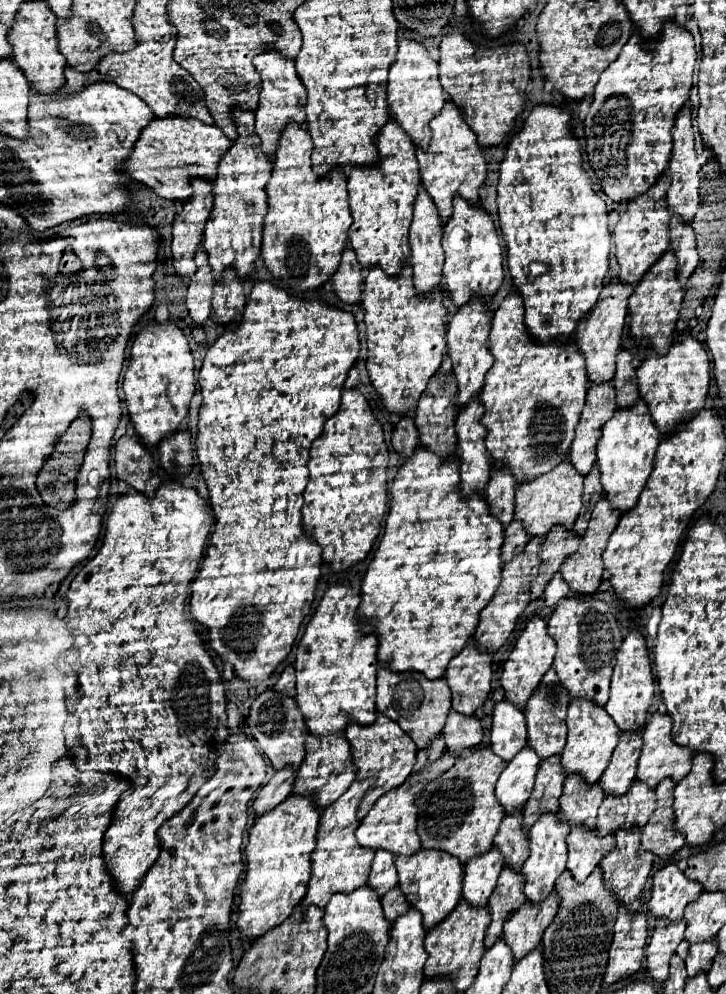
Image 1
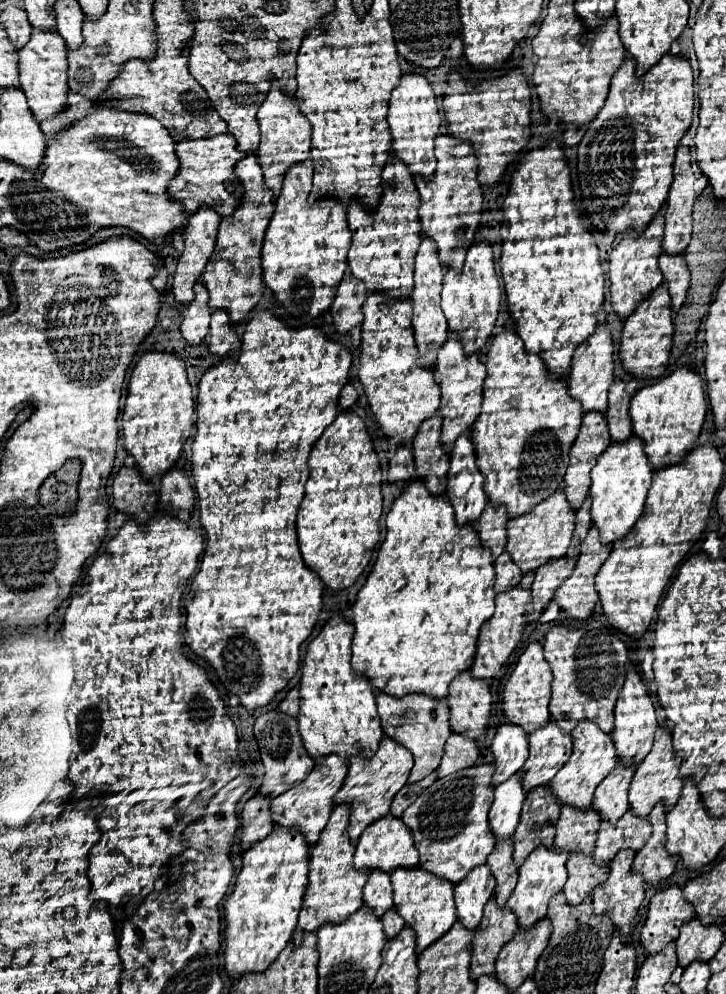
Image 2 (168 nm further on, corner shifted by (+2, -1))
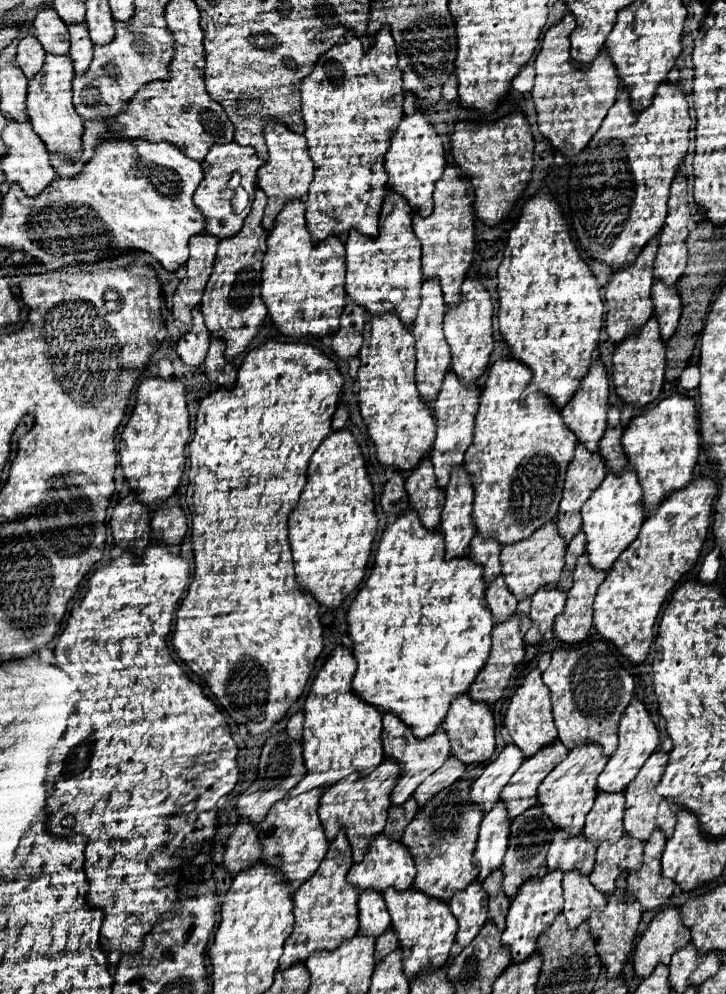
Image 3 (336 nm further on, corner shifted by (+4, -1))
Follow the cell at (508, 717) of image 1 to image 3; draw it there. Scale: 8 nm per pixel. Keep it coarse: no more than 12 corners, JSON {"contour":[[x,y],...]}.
{"contour":[[507,743],[473,781],[471,801],[485,813],[499,801],[525,755]]}

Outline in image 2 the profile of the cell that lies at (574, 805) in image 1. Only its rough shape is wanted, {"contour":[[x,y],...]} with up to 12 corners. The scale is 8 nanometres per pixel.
{"contour":[[561,807],[555,851],[591,855],[601,817]]}

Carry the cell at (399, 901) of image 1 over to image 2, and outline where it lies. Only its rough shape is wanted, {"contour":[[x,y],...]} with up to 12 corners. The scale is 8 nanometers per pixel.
{"contour":[[395,909],[381,917],[387,939],[405,927],[401,915]]}

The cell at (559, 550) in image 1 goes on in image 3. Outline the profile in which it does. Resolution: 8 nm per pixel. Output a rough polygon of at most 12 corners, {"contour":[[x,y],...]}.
{"contour":[[541,587],[529,617],[545,633],[565,607],[567,591]]}

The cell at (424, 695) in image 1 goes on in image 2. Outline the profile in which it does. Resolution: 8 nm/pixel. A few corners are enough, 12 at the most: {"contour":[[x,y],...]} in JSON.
{"contour":[[377,693],[389,739],[411,751],[409,785],[433,773],[451,735],[447,701]]}

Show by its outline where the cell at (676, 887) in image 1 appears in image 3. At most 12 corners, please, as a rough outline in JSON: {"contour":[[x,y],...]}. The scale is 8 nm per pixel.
{"contour":[[675,907],[661,909],[635,947],[637,977],[689,941]]}

